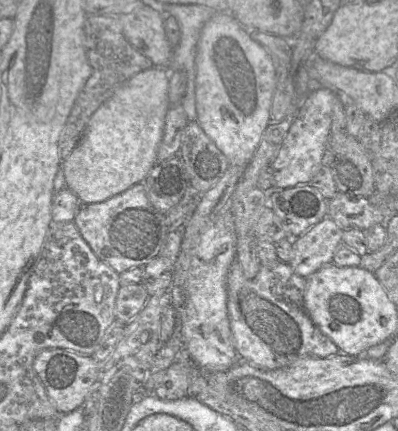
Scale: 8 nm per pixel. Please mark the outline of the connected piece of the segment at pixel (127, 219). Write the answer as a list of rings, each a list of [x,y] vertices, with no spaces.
[[[142,183],[103,202],[81,203],[73,222],[97,257],[118,274],[145,266],[159,255],[169,232],[166,214],[152,206]]]

